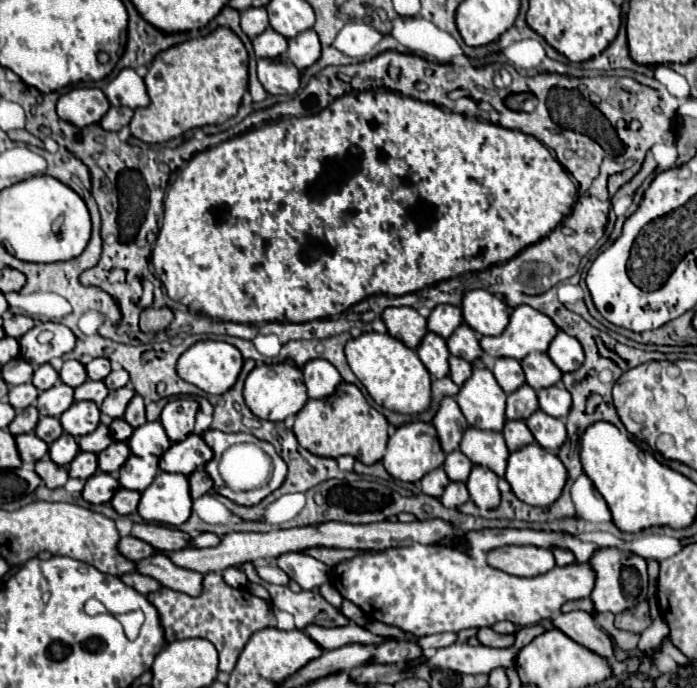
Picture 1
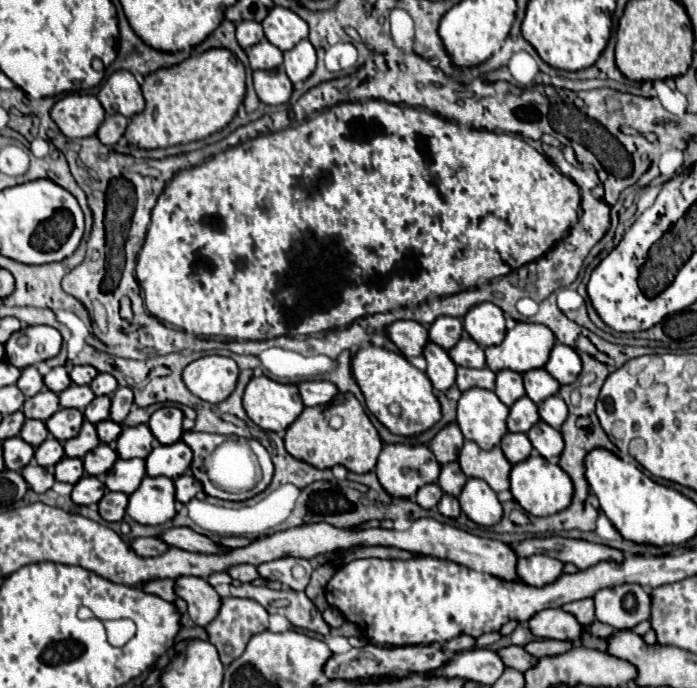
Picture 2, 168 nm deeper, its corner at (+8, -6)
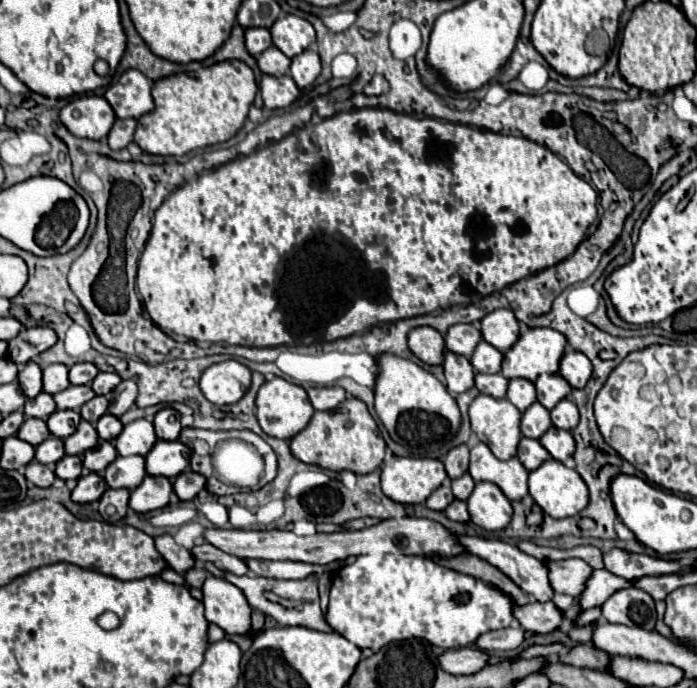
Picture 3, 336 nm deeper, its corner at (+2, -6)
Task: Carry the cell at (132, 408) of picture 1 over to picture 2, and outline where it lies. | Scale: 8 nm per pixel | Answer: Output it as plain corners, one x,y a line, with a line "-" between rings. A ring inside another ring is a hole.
118,388
110,396
110,400
112,400
110,418
120,424
128,416
128,412
130,412
130,406
132,406
132,390
130,388

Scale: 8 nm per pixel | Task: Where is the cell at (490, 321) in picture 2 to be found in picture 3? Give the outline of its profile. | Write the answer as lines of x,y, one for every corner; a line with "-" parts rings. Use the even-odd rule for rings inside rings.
496,308
490,314
486,314
480,320
480,332
482,338
500,352
506,352
520,336
518,320
508,308

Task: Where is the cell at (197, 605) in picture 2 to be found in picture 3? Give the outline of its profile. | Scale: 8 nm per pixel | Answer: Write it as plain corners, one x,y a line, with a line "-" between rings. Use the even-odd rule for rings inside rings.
208,576
204,580
202,594
208,622
220,626
226,634
242,636
250,630
252,608
246,604
246,598
234,584

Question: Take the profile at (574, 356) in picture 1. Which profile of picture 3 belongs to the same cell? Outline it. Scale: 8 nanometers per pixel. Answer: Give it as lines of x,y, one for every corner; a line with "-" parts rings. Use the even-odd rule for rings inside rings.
568,350
560,360
560,374
572,388
584,388
592,376
592,364
582,352

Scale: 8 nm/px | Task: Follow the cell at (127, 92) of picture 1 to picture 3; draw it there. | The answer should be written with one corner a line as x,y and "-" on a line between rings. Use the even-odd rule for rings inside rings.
126,70
118,82
108,86
104,98
110,102
114,114
118,118
140,118
142,114
154,108
154,100
150,96
152,82
142,76
138,70

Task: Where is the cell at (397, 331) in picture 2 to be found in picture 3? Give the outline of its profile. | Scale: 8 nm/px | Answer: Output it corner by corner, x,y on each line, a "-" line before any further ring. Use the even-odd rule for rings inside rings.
418,326
408,332
408,346
414,352
414,356
426,364
440,364
442,352
444,352
444,336
430,328
430,326

